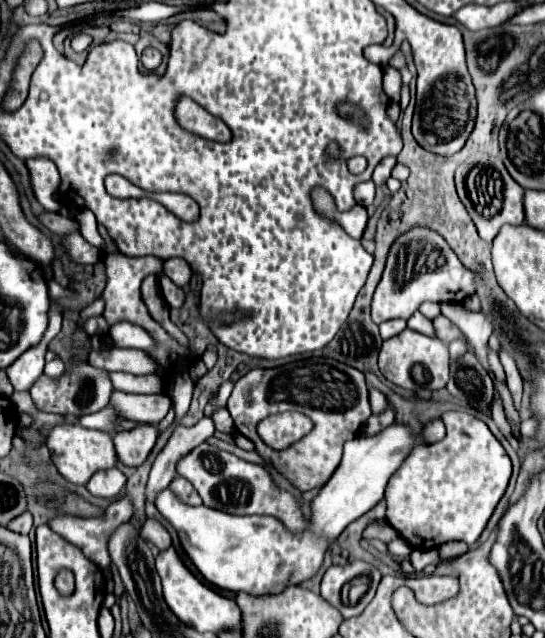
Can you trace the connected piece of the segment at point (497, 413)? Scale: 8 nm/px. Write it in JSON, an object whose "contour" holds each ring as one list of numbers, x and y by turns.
{"contour":[[500,396,494,398,491,404,491,411,492,411,492,418,494,419,495,423,497,424,501,432,506,437,511,436,512,435,511,427,506,420,503,402]]}

